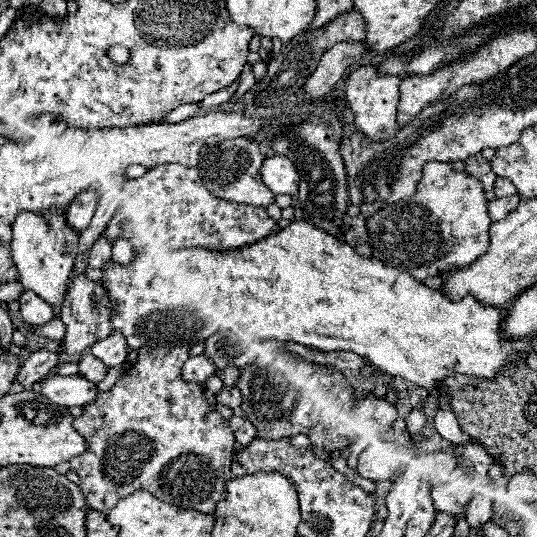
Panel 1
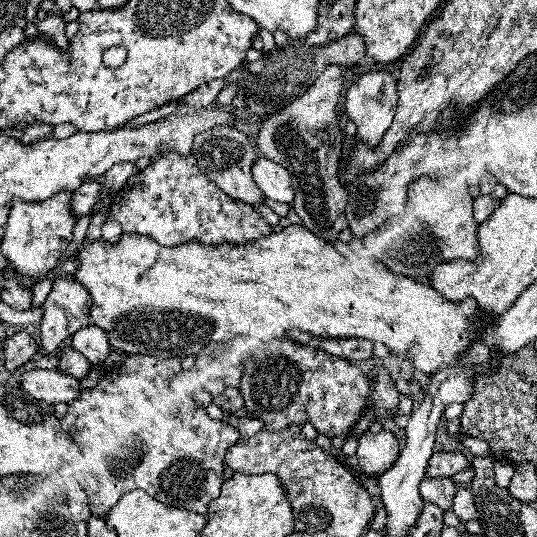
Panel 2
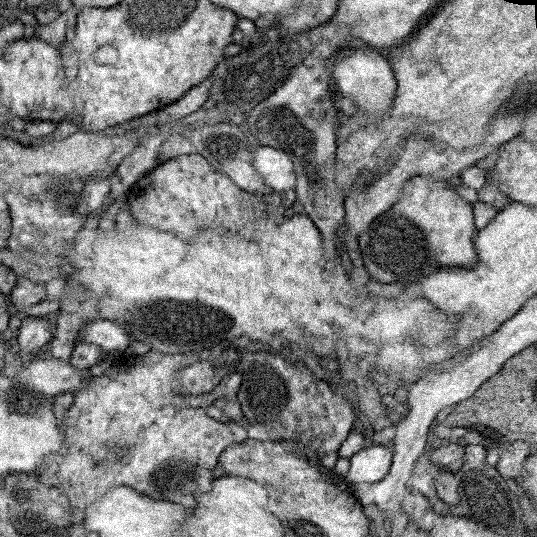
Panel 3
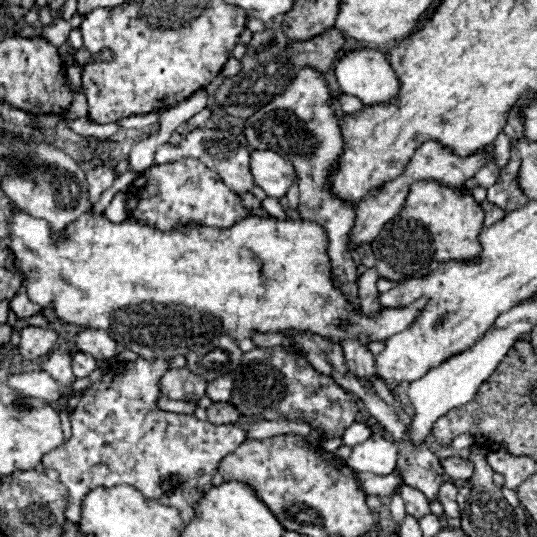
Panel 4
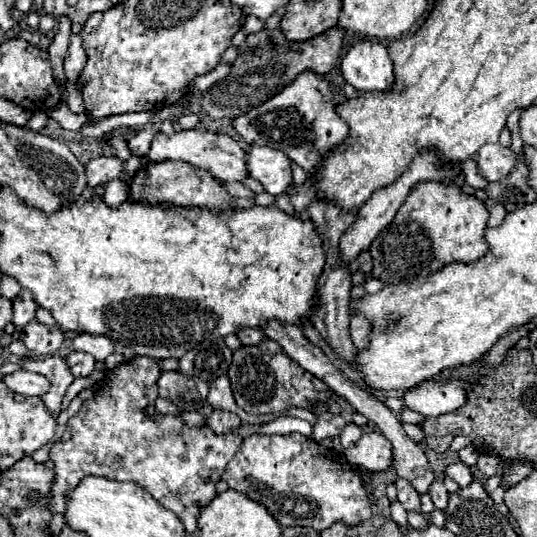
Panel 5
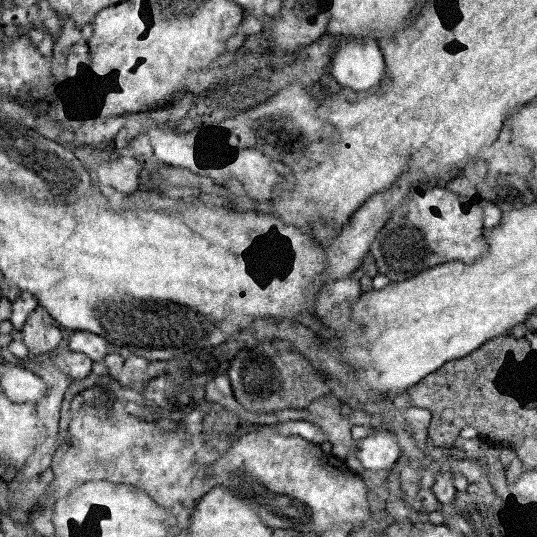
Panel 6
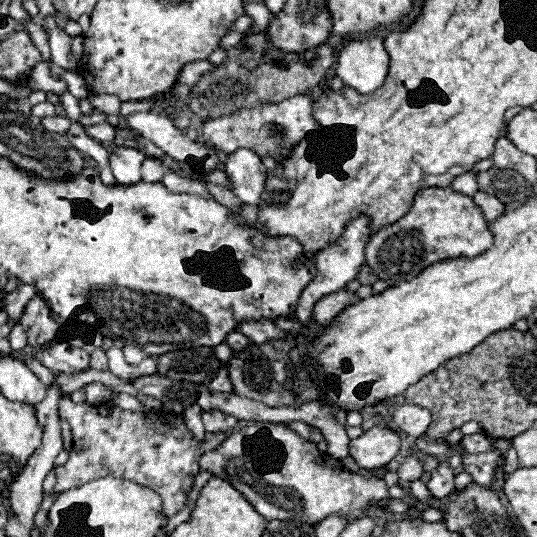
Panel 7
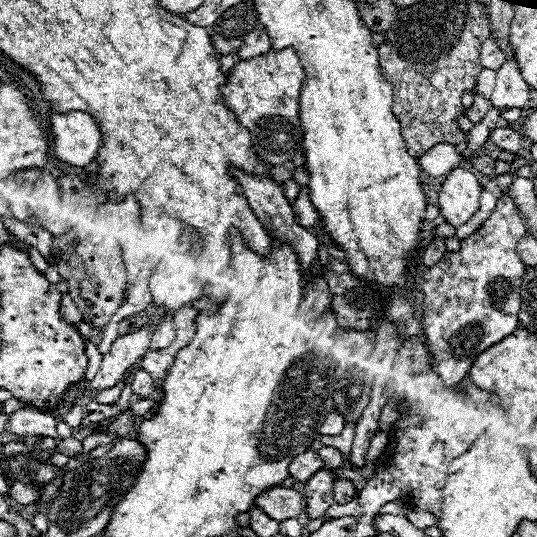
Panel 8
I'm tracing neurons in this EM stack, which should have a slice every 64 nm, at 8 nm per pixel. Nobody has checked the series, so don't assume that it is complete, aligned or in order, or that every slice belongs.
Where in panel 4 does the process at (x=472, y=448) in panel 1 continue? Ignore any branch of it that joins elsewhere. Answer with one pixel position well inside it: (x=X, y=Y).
(x=487, y=518)

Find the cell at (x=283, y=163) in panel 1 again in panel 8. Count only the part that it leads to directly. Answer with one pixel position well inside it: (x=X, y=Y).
(x=173, y=283)

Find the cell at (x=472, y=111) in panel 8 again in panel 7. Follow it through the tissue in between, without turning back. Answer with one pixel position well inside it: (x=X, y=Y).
(x=473, y=444)

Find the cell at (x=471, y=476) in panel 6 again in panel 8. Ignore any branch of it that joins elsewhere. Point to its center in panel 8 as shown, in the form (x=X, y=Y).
(x=511, y=89)

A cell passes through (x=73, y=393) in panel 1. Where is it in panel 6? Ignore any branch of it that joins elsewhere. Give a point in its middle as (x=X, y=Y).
(x=20, y=385)

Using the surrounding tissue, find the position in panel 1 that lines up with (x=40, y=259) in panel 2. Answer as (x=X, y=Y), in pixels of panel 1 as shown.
(x=52, y=270)

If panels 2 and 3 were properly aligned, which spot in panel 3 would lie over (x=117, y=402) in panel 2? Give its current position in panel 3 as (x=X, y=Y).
(x=128, y=391)

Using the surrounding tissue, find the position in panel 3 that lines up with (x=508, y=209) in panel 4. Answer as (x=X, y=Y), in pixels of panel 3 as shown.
(x=498, y=209)

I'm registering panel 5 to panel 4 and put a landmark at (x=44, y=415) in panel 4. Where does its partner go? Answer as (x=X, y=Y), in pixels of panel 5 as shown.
(x=44, y=410)

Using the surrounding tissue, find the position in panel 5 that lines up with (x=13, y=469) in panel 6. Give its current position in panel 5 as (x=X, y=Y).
(x=11, y=458)

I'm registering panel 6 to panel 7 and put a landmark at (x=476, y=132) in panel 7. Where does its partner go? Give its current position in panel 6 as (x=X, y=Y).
(x=474, y=131)

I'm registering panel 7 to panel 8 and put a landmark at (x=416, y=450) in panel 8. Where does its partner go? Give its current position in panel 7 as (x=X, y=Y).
(x=126, y=441)

